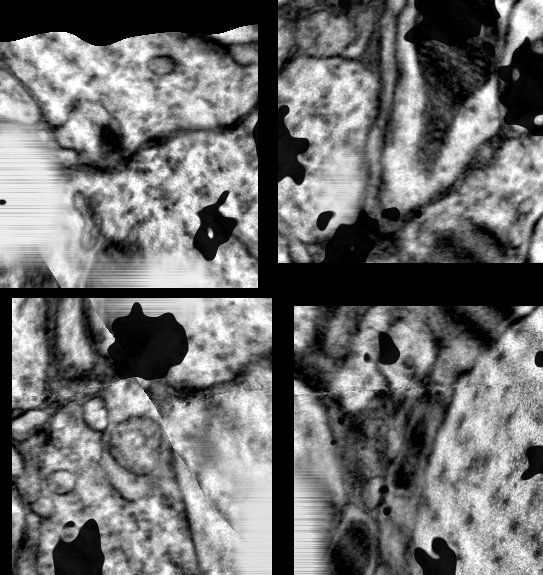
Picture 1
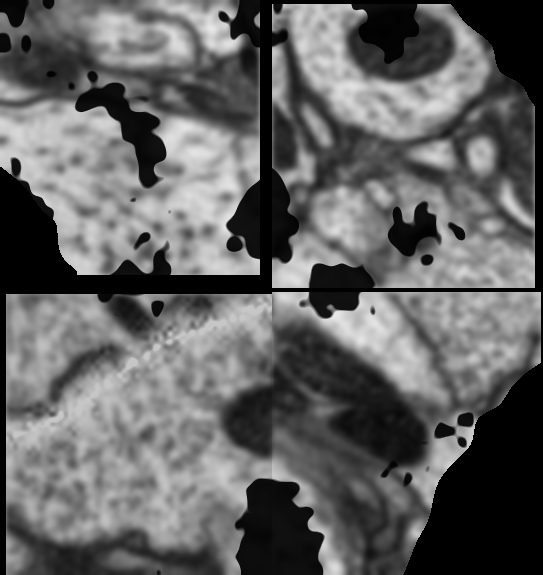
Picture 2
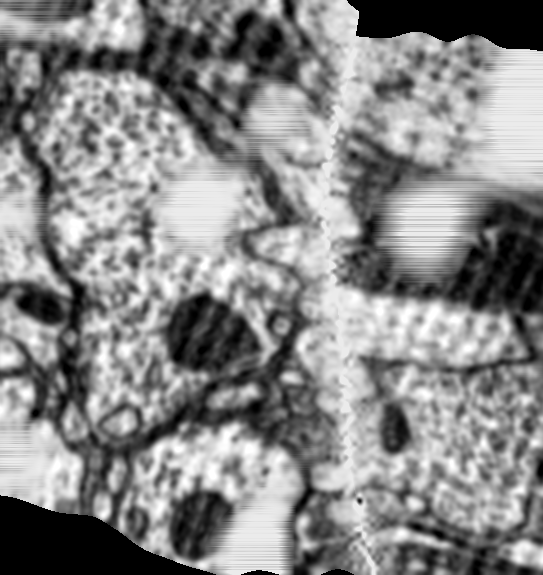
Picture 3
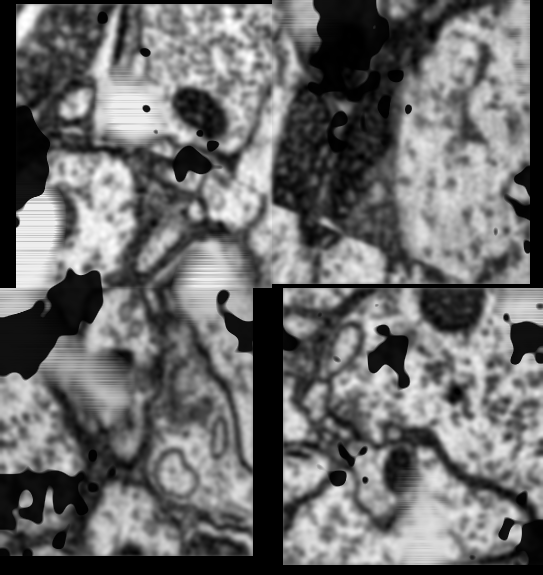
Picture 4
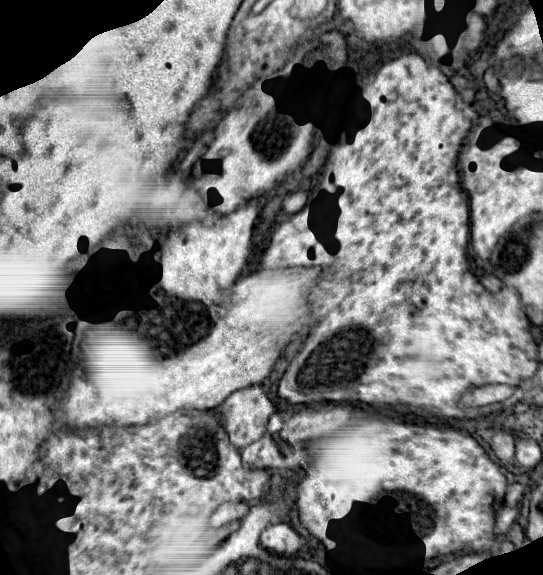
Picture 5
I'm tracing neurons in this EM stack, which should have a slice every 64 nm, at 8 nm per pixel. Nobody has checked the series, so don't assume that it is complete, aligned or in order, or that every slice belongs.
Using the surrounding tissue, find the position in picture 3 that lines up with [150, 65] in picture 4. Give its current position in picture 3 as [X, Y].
[413, 486]

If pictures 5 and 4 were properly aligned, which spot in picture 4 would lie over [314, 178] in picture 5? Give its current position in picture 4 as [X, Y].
[52, 380]

